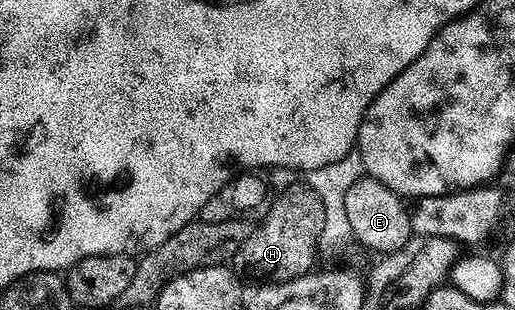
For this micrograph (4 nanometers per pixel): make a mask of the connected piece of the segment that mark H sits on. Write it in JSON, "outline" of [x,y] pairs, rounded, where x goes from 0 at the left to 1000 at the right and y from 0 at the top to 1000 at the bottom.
{"outline":[[[596,584],[563,590],[555,616],[540,619],[524,645],[517,694],[501,710],[476,790],[460,803],[452,839],[454,871],[466,890],[482,887],[495,900],[487,906],[528,913],[598,884],[614,858],[612,819],[627,771],[633,710],[635,665],[623,648],[616,610],[608,610]]]}

